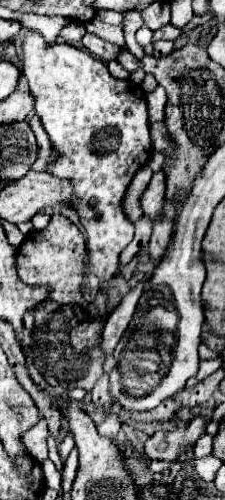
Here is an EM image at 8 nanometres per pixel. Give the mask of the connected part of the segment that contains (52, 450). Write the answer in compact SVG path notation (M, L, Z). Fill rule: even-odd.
M49 433L49 436L47 437L47 446L49 450L49 459L55 464L60 473L62 473L63 464L59 459L57 443L51 433Z

